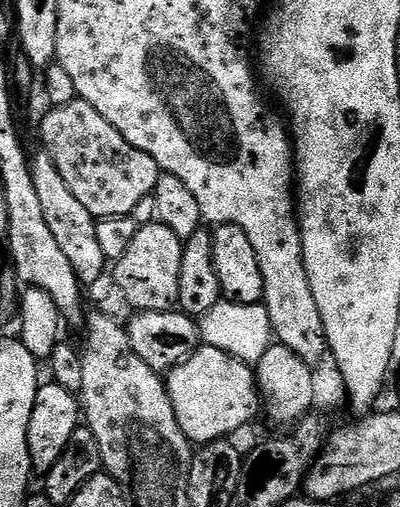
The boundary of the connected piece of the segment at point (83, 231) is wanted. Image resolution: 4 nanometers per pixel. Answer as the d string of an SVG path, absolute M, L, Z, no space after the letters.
M37 150L35 153L33 151L28 161L28 169L31 170L34 178L34 190L38 194L38 203L42 205L46 226L50 226L54 239L58 241L58 247L66 253L66 259L70 261L70 266L74 266L74 274L79 278L81 285L88 286L88 284L98 283L104 267L106 267L106 272L110 262L106 258L106 254L102 254L102 246L98 243L97 217L92 216L90 210L86 210L86 206L82 206L82 202L78 202L78 198L74 198L74 194L70 194L70 186L66 186L66 182L62 182L62 174L58 174L58 170L54 166L54 158L50 158L48 152Z

